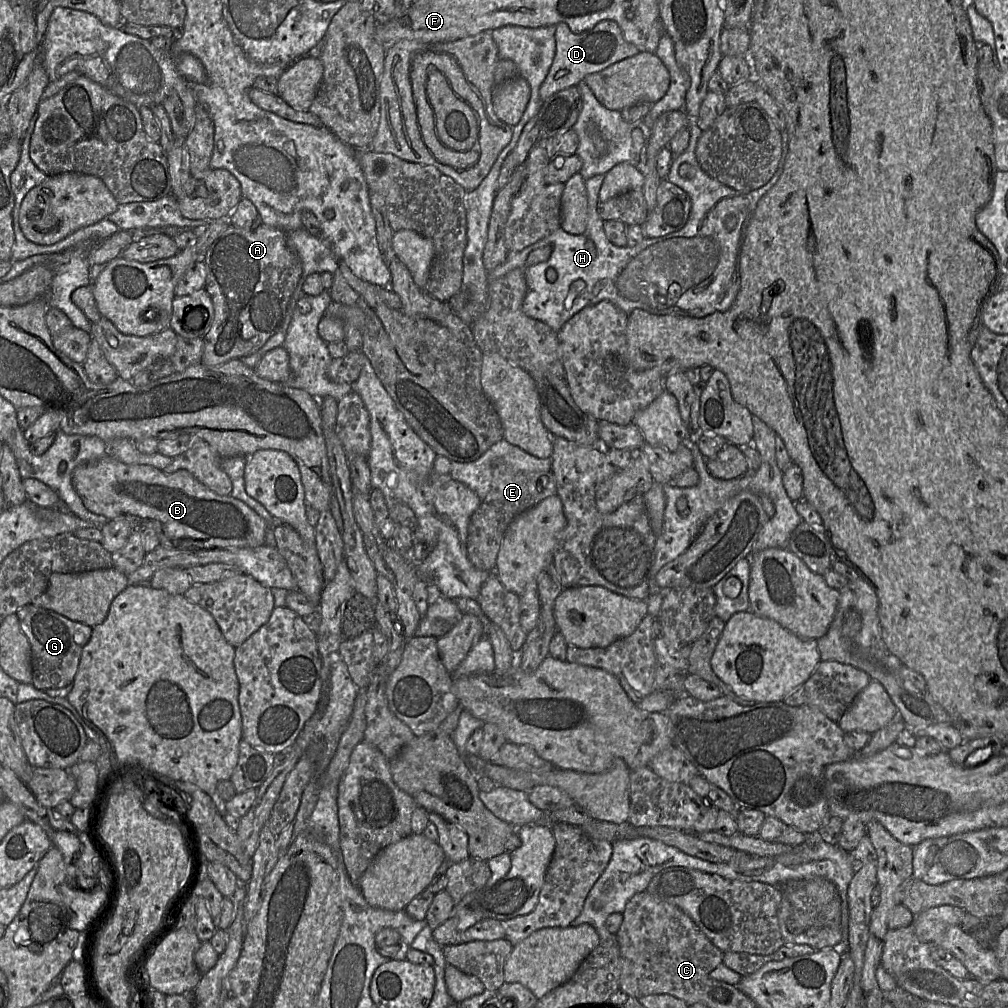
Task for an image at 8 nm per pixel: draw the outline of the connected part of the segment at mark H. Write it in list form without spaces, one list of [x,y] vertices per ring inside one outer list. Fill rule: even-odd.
[[[507,25],[491,31],[500,58],[509,59],[517,65],[519,76],[525,78],[531,88],[531,97],[520,121],[513,126],[510,142],[499,153],[487,176],[477,188],[465,193],[467,245],[463,259],[472,260],[476,270],[476,277],[471,277],[466,291],[471,297],[479,298],[485,309],[488,284],[515,268],[524,268],[527,292],[522,310],[527,316],[545,323],[556,332],[581,309],[603,300],[612,302],[628,315],[634,309],[643,309],[657,315],[691,317],[705,317],[716,311],[727,311],[740,288],[738,262],[744,232],[760,198],[778,181],[783,165],[780,165],[780,159],[771,179],[752,191],[736,190],[719,182],[702,170],[696,158],[696,145],[702,130],[695,123],[695,119],[690,119],[689,143],[682,153],[674,156],[666,177],[691,198],[688,221],[682,229],[665,236],[644,237],[633,247],[614,245],[606,237],[604,221],[597,211],[599,191],[605,177],[604,174],[597,174],[585,181],[588,221],[582,234],[573,235],[559,227],[520,251],[509,251],[503,263],[490,272],[486,271],[483,250],[497,192],[497,179],[502,163],[517,144],[525,124],[538,114],[543,104],[539,89],[555,56],[555,29],[555,25],[538,28]],[[683,163],[693,167],[692,177],[683,178],[679,175],[679,168]],[[546,245],[552,245],[550,257],[546,261],[527,266],[529,254]],[[548,268],[554,268],[557,273],[554,282],[549,282],[546,278]]]

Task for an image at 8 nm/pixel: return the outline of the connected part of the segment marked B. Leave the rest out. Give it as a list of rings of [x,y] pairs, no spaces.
[[[108,454],[107,456],[96,460],[94,462],[88,462],[76,466],[72,472],[72,485],[81,498],[84,506],[92,513],[97,515],[102,515],[108,520],[113,520],[121,517],[134,517],[135,521],[138,521],[138,528],[136,530],[141,531],[142,528],[152,527],[158,538],[159,545],[165,548],[174,549],[174,550],[201,550],[201,549],[212,549],[220,547],[238,547],[238,548],[253,548],[265,545],[265,536],[266,530],[269,527],[273,527],[277,524],[280,524],[276,519],[273,519],[272,522],[267,523],[260,515],[258,515],[253,509],[248,505],[242,502],[239,499],[236,499],[229,495],[219,495],[209,489],[207,486],[202,484],[197,480],[189,471],[185,469],[179,469],[174,473],[167,474],[162,470],[159,470],[150,465],[141,465],[141,464],[125,464],[112,455]]]

